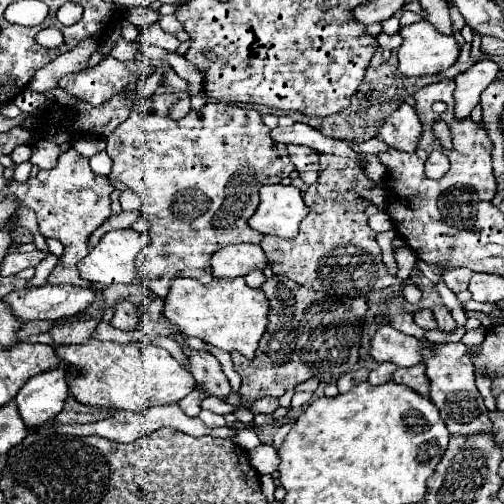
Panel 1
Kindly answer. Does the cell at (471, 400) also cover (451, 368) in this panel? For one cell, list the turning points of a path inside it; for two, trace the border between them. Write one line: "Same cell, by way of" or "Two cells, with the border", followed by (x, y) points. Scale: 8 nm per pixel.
Same cell, by way of (473, 393)

